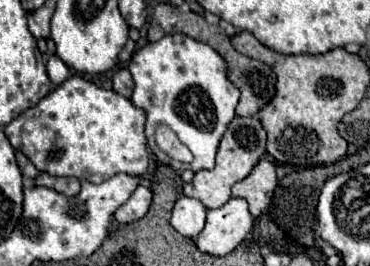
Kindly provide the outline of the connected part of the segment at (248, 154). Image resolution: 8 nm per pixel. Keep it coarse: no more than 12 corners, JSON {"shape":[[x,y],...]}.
{"shape":[[236,117],[220,141],[216,167],[198,171],[184,195],[222,207],[232,185],[266,155],[256,117]]}

